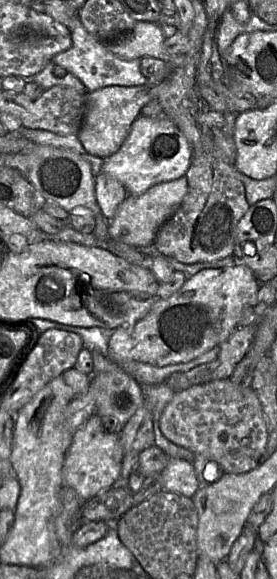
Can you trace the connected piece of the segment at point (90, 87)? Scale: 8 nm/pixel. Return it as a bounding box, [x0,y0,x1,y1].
[51,16,148,92]

